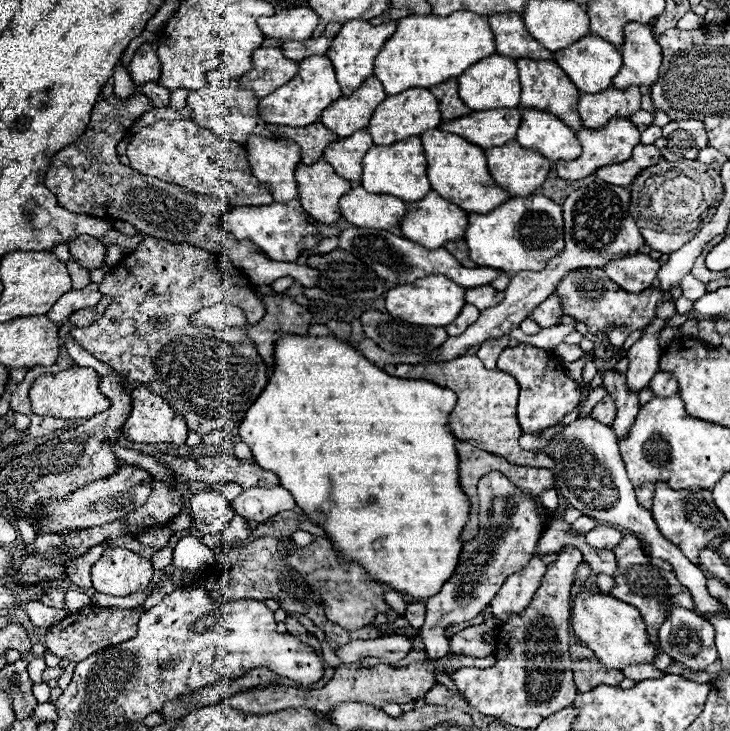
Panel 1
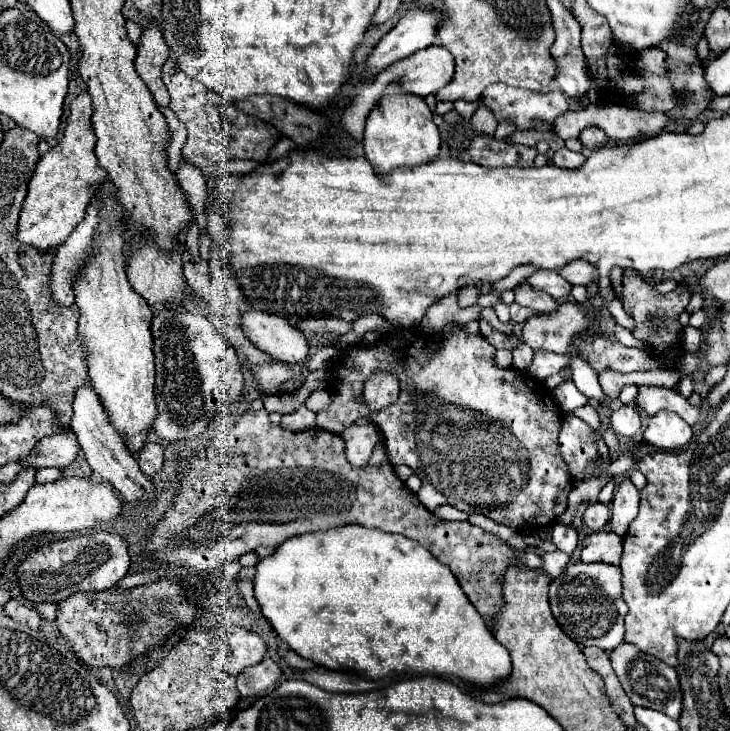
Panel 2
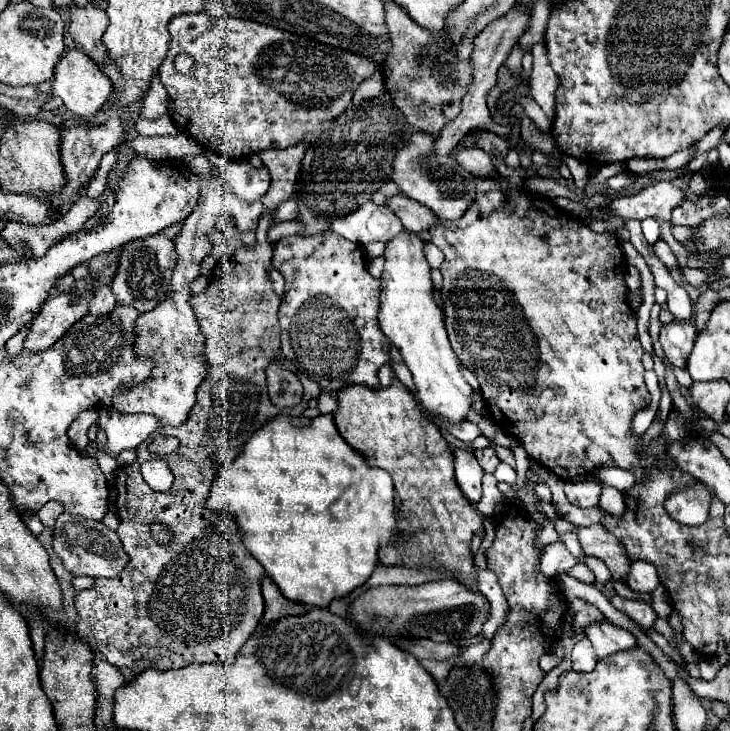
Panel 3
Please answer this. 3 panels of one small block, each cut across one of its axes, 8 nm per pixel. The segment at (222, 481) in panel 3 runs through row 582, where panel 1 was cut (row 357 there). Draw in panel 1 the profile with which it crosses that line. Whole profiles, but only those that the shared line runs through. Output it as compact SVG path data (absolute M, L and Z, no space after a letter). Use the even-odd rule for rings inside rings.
M284 336L276 342L276 366L274 374L268 380L268 386L252 404L248 414L240 424L240 438L246 442L254 454L254 460L260 468L274 472L280 478L280 486L290 490L296 500L296 506L324 532L330 536L332 548L338 552L342 564L358 564L368 572L368 578L396 592L404 592L416 600L426 600L440 592L442 584L450 580L456 572L458 558L462 552L462 528L470 516L470 498L462 492L458 482L458 450L456 436L448 428L448 416L456 406L456 394L428 384L424 380L404 380L394 378L376 368L366 360L358 350L336 338L314 338L314 336Z

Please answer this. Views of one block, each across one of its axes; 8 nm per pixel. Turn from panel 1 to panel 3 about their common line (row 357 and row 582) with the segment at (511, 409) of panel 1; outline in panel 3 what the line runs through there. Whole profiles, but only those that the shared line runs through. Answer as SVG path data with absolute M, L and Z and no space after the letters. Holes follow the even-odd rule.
M392 378L388 388L368 390L364 386L344 386L334 396L338 410L332 416L338 432L372 466L390 472L400 498L396 520L402 538L392 546L380 548L380 562L386 566L446 566L448 570L460 572L462 578L458 582L478 592L470 540L474 532L484 534L482 516L470 506L454 480L454 456L440 428L422 414L414 394L398 378Z

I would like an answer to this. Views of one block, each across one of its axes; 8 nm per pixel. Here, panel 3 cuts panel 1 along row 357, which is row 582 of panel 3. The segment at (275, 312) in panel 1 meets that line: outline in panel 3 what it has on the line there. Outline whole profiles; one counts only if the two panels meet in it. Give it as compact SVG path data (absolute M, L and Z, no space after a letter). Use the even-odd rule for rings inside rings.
M264 576L264 580L262 580L262 594L264 594L264 602L266 602L262 618L266 624L276 618L288 616L288 614L304 614L306 612L304 604L284 598L284 594L280 594L278 586L268 576Z

